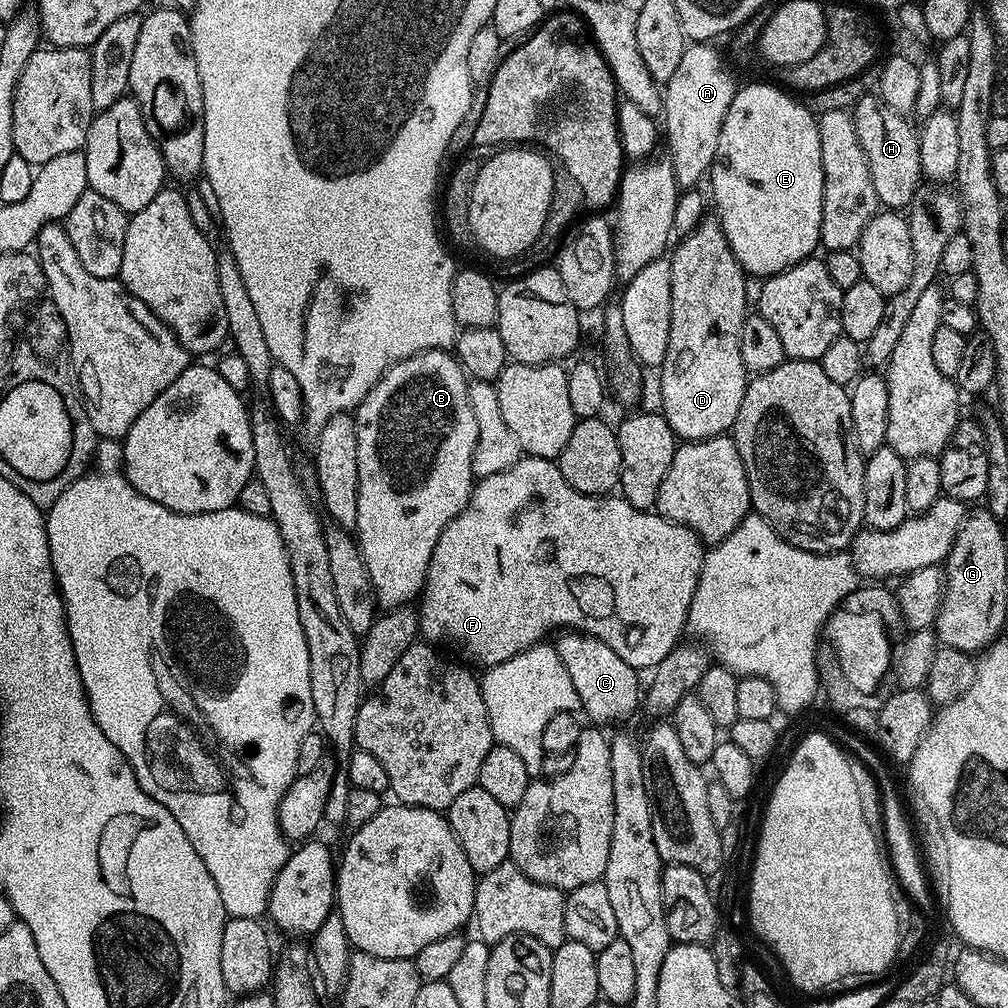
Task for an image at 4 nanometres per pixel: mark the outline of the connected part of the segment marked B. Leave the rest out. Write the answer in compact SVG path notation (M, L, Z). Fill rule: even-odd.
M431 348L390 366L386 374L382 374L380 381L370 390L370 394L366 394L364 401L357 404L354 409L358 430L358 522L354 529L354 536L359 543L362 558L366 562L366 570L370 570L370 582L374 586L376 602L381 609L391 610L411 605L423 593L430 558L434 554L434 546L442 530L462 509L468 507L468 501L472 498L474 487L472 455L474 446L478 442L478 422L474 422L474 410L470 406L469 383L469 377L463 366L451 351Z

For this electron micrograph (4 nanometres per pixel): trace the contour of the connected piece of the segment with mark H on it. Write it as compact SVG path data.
M876 94L862 97L851 109L858 142L870 166L876 199L885 209L904 210L909 207L914 194L922 187L920 171L920 138L917 129L907 124L901 113L889 108Z

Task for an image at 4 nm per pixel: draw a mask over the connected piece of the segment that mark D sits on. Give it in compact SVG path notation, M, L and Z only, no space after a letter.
M705 218L692 232L683 237L680 245L670 252L672 261L672 309L670 310L670 346L666 346L666 358L658 369L660 375L660 404L666 422L681 441L708 440L711 436L725 435L736 423L738 406L748 389L750 373L742 362L742 350L738 338L742 334L742 322L749 315L746 302L746 275L734 258L726 242L726 234L720 221Z

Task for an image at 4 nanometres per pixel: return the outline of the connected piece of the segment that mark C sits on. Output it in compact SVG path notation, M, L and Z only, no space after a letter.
M564 630L555 637L554 647L570 674L570 682L574 682L574 690L578 690L580 708L592 719L589 721L593 725L616 724L641 707L642 684L640 688L637 669L622 662L606 642L585 632Z

